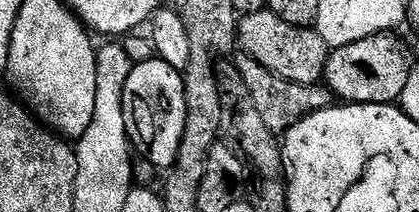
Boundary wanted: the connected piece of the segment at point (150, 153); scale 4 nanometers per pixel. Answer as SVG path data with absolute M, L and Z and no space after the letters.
M156 56L136 63L123 88L122 108L132 149L138 155L141 153L153 166L173 167L177 163L179 148L183 144L183 128L187 124L187 96L182 71L171 68L171 64Z

